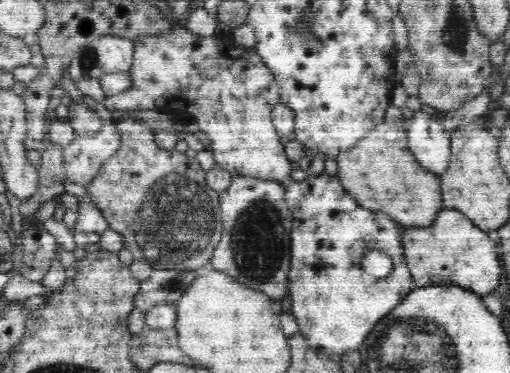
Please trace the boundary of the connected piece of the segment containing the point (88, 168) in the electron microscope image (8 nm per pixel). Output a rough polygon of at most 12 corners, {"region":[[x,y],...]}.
{"region":[[104,122],[63,147],[66,178],[87,188],[120,145]]}

